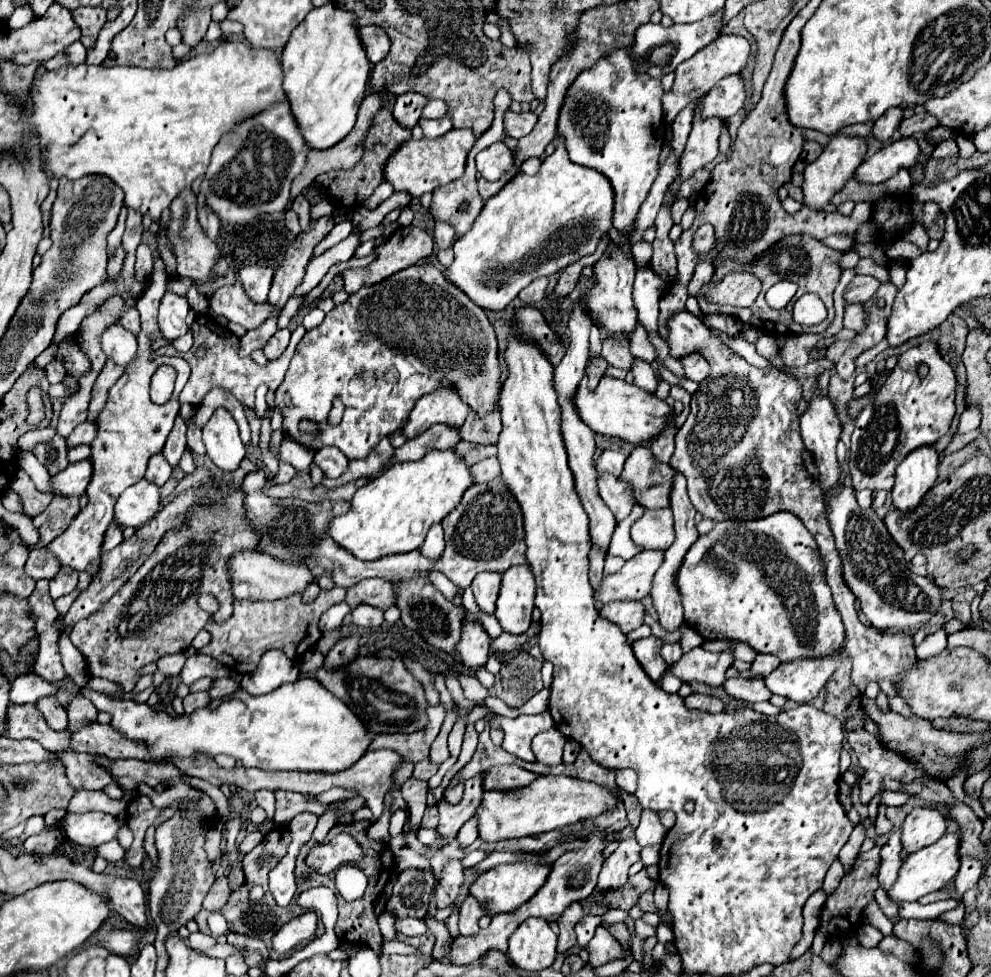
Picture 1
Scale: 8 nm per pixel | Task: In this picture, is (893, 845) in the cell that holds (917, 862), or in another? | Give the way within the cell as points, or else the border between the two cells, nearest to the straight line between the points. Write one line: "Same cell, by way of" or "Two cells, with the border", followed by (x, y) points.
Two cells, with the border (888, 893), (899, 877), (899, 870), (903, 859)

